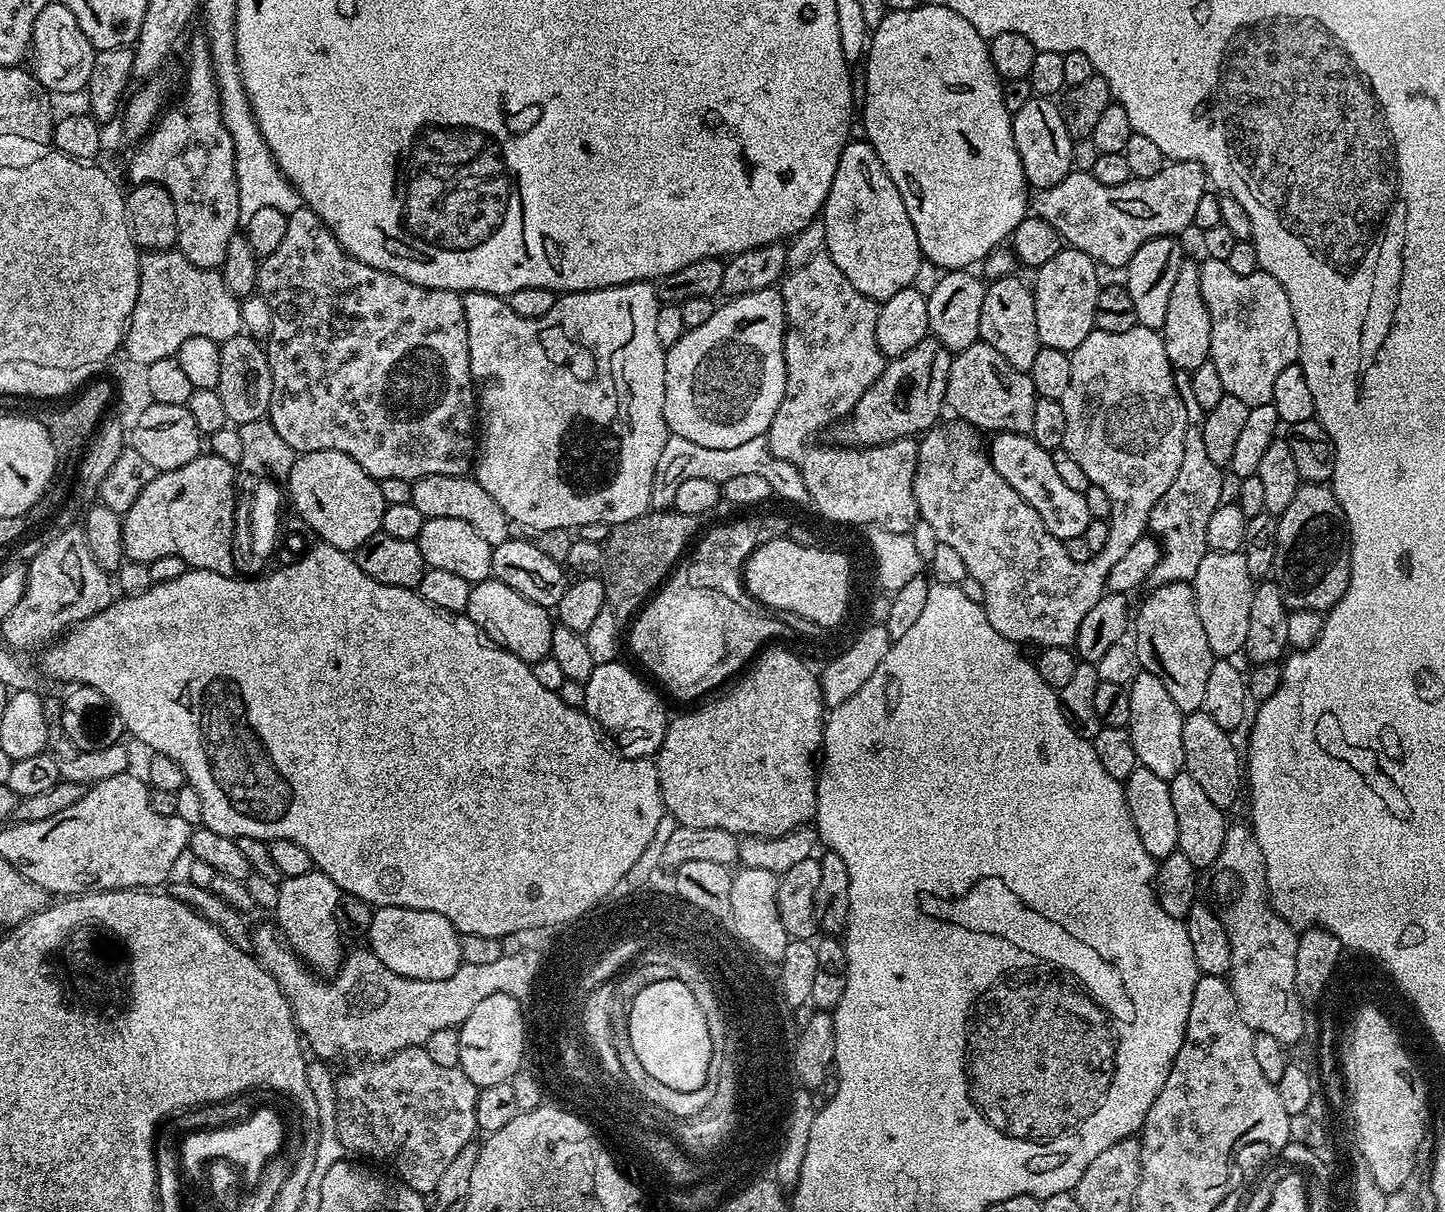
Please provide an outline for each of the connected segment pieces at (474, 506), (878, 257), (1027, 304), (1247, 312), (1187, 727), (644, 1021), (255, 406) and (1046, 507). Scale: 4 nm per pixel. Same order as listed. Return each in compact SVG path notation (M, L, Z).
M430 474L421 480L413 480L411 503L418 506L418 514L426 518L462 518L462 522L474 526L479 536L493 546L510 538L510 521L502 506L498 506L498 502L494 502L494 498L490 498L490 494L486 494L471 475Z
M849 139L848 145L842 150L838 170L834 170L830 194L824 203L824 247L834 266L838 266L838 270L842 270L846 278L850 278L850 286L854 286L858 294L883 302L898 294L898 290L906 290L917 283L916 275L920 272L922 257L914 222L910 222L910 214L906 214L906 202L902 202L902 194L898 194L898 186L894 186L886 166L882 166L882 158L878 158L867 139L856 139Z
M1019 275L1003 276L991 281L982 298L980 340L989 344L1014 366L1015 370L1031 373L1034 357L1042 346L1038 338L1038 318L1034 318L1032 288L1019 280Z
M1205 259L1199 265L1202 296L1210 310L1210 362L1222 377L1222 386L1227 395L1242 398L1249 408L1259 404L1270 404L1274 394L1274 382L1286 366L1297 363L1300 358L1298 326L1294 322L1294 310L1290 310L1290 298L1269 272L1257 270L1254 274L1234 274L1226 260Z
M1206 711L1189 712L1184 717L1182 726L1182 754L1184 771L1202 785L1202 790L1209 796L1214 806L1231 810L1242 800L1242 752L1236 749L1233 737Z
M656 984L648 986L644 1000L639 1003L639 1010L634 1016L634 1043L640 1060L644 1060L648 1072L662 1083L669 1093L690 1092L709 1083L711 1059L708 1058L708 1033L702 1030L700 1012L692 1005L690 994L684 992L686 986L679 984Z
M241 334L220 344L220 357L222 367L218 374L216 391L220 393L229 421L239 426L265 419L272 393L272 375L265 345L250 335Z
M997 432L991 437L990 455L992 465L1002 478L1021 495L1022 499L1038 512L1050 534L1060 541L1078 538L1084 534L1086 526L1093 520L1090 506L1086 506L1084 493L1070 490L1054 467L1052 453L1046 451L1029 435L1022 433Z

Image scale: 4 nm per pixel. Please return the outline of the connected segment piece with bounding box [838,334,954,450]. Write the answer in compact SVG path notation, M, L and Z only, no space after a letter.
M931 334L906 354L891 357L880 377L862 394L849 416L839 421L840 440L848 450L876 450L892 440L919 437L937 426L940 411L945 411L947 378L954 353Z

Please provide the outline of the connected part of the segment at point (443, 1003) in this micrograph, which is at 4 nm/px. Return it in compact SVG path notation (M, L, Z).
M271 923L268 924L252 932L250 951L259 964L271 974L274 982L278 982L286 1002L292 1008L296 1026L300 1029L301 1037L306 1041L311 1055L325 1062L333 1062L332 1060L338 1059L339 1056L364 1055L360 1057L383 1058L393 1056L395 1052L401 1052L407 1048L422 1046L426 1038L430 1038L430 1034L438 1030L459 1029L460 1025L466 1022L466 1018L470 1018L470 1010L474 1010L478 1002L490 998L490 994L520 993L528 986L525 975L508 974L510 960L504 956L497 958L493 964L470 966L461 963L460 968L454 970L454 974L450 974L450 978L419 980L394 974L390 966L385 966L371 950L364 946L361 946L357 952L349 951L331 978L321 978L289 946L279 931Z

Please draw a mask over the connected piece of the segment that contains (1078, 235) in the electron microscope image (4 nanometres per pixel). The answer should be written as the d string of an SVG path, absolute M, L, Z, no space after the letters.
M1174 160L1165 163L1164 169L1154 178L1127 180L1122 186L1102 186L1092 177L1091 172L1074 170L1062 182L1049 188L1039 189L1034 196L1034 212L1054 230L1058 230L1061 241L1065 245L1085 252L1097 264L1105 264L1121 270L1127 269L1130 258L1150 238L1159 236L1179 237L1180 232L1194 225L1194 213L1198 210L1198 202L1202 202L1205 192L1209 191L1210 177L1204 167L1193 160Z

